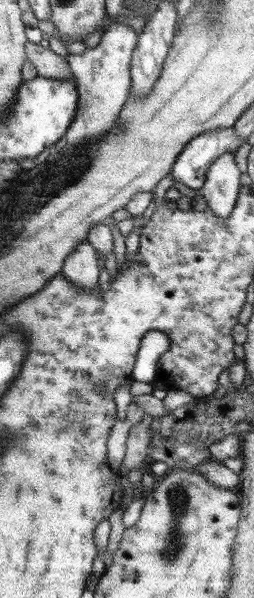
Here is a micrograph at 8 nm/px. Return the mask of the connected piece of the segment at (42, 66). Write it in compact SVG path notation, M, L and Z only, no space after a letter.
M30 43L26 49L30 63L34 64L37 69L38 77L60 79L60 81L72 81L74 79L68 61L60 55L56 55L50 48L44 49L36 43Z

